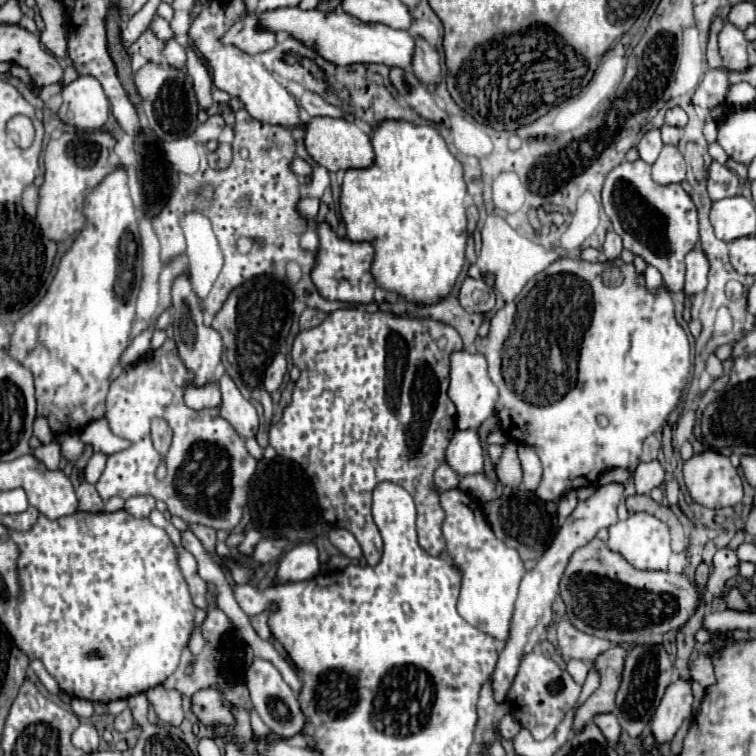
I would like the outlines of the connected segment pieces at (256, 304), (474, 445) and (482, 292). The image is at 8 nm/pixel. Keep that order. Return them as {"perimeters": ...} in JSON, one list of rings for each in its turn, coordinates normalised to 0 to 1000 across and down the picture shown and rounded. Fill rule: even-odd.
{"perimeters":[[[[339,366],[310,382],[280,425],[280,435],[286,435],[296,451],[299,472],[304,480],[302,496],[310,501],[323,525],[328,525],[339,536],[347,536],[352,565],[360,554],[360,525],[354,517],[347,517],[349,491],[370,464],[370,454],[376,454],[378,443],[384,440],[386,398],[389,393],[381,377],[365,372],[362,366]]],[[[616,567],[616,570],[603,570],[593,594],[590,594],[590,610],[603,620],[608,631],[635,626],[640,602],[638,602],[638,589],[635,578],[630,570]]],[[[616,366],[608,380],[608,401],[619,414],[646,414],[653,406],[653,385],[638,369]],[[627,390],[627,406],[624,406]]]]}

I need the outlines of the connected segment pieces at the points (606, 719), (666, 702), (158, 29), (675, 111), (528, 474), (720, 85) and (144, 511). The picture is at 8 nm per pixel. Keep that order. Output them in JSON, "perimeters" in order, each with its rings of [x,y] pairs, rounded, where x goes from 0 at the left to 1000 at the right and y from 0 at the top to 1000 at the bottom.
{"perimeters":[[[[794,943],[786,948],[786,956],[799,970],[804,983],[812,988],[817,983],[817,975],[820,975],[820,956],[817,956],[815,946],[812,943]]],[[[894,898],[884,906],[862,951],[862,970],[870,983],[886,983],[907,948],[915,948],[915,906],[907,898]]],[[[204,22],[204,28],[201,28],[201,41],[204,41],[206,49],[212,49],[214,54],[228,52],[228,38],[225,38],[222,28],[214,25],[214,22]]],[[[889,142],[889,144],[881,147],[881,163],[884,163],[884,165],[905,168],[907,160],[910,160],[910,155],[907,155],[907,149],[905,149],[902,142]]],[[[685,586],[685,604],[690,610],[690,623],[693,623],[693,644],[698,649],[706,649],[714,642],[714,631],[717,631],[717,612],[712,607],[712,602],[706,599],[706,594],[701,589]]],[[[937,91],[929,110],[923,112],[915,136],[921,142],[931,142],[931,144],[942,144],[947,139],[955,139],[960,134],[963,126],[963,102],[958,94],[952,91]]],[[[172,657],[164,668],[164,673],[175,681],[175,684],[196,684],[198,676],[204,673],[204,657]]]]}

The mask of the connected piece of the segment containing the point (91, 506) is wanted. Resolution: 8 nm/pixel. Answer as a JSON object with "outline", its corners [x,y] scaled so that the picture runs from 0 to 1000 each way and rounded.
{"outline":[[[106,639],[106,644],[101,647],[101,657],[103,657],[103,673],[106,676],[119,676],[119,679],[132,679],[138,676],[138,663],[130,655],[127,644],[119,639]]]}

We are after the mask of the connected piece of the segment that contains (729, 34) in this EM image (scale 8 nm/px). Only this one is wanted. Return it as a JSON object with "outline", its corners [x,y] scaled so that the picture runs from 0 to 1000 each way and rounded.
{"outline":[[[958,30],[958,38],[950,46],[950,60],[958,91],[987,97],[995,89],[989,81],[989,57],[984,52],[984,44],[974,38],[968,30]]]}

